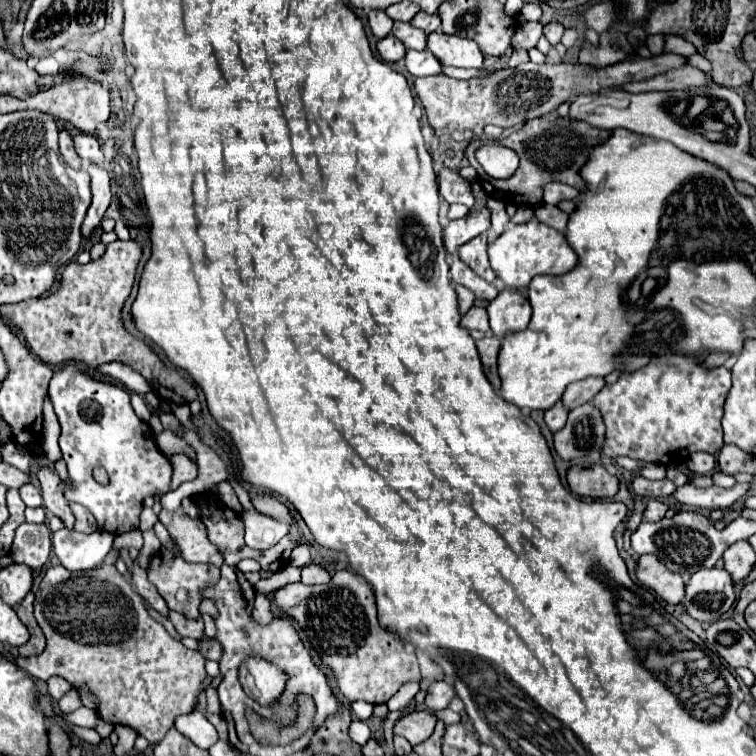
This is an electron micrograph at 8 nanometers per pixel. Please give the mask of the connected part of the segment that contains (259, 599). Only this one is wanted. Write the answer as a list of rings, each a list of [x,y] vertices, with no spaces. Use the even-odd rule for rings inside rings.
[[[258,593],[256,595],[256,607],[253,608],[252,618],[258,623],[270,623],[272,621],[272,601],[270,597],[264,593]]]

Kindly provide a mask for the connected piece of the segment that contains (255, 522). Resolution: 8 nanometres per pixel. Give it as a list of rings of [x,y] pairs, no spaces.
[[[242,509],[240,515],[246,525],[246,545],[252,549],[274,547],[290,531],[288,523],[272,519],[256,509]]]

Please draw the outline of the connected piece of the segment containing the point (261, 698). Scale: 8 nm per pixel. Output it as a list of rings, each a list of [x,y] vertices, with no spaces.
[[[252,655],[240,665],[238,679],[248,697],[252,697],[262,707],[272,707],[280,703],[288,675],[274,663]]]

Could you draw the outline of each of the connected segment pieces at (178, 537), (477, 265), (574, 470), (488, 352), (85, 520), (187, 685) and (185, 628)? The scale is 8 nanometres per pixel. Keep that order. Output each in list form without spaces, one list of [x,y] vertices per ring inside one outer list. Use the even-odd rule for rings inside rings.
[[[178,507],[176,511],[162,509],[158,517],[160,517],[162,525],[168,529],[170,537],[178,543],[182,557],[186,561],[212,563],[216,567],[222,567],[224,557],[216,549],[216,545],[212,545],[208,541],[206,527],[202,525],[200,519],[190,519],[182,507]]]
[[[480,235],[480,237],[474,237],[472,241],[468,241],[468,245],[462,245],[458,249],[460,253],[460,259],[470,265],[470,269],[480,275],[482,279],[486,279],[488,283],[492,283],[496,279],[496,273],[492,271],[490,263],[488,263],[488,255],[486,255],[486,235]]]
[[[572,465],[568,469],[568,485],[572,493],[590,499],[612,499],[618,493],[618,479],[602,465]]]
[[[486,335],[484,339],[476,341],[480,359],[482,359],[482,367],[484,367],[484,375],[492,383],[494,391],[500,389],[500,377],[498,377],[498,371],[496,371],[496,357],[498,357],[500,345],[502,345],[502,341],[498,337],[494,337],[494,335]]]
[[[70,503],[72,513],[76,515],[76,525],[74,529],[80,533],[94,533],[96,531],[96,519],[92,517],[92,513],[88,513],[88,509],[84,509],[78,503]]]
[[[112,549],[112,551],[108,553],[108,557],[104,559],[104,563],[102,563],[100,567],[96,567],[96,569],[72,573],[72,571],[64,569],[62,565],[56,565],[56,567],[50,567],[50,569],[46,571],[46,575],[44,575],[44,579],[42,579],[42,583],[40,583],[40,589],[38,589],[38,593],[36,593],[36,601],[34,601],[34,615],[36,615],[36,621],[38,621],[38,625],[42,627],[42,631],[44,631],[44,635],[46,635],[46,649],[44,649],[44,653],[40,653],[38,657],[16,657],[16,665],[18,665],[22,671],[26,671],[30,677],[34,677],[34,679],[48,681],[50,677],[60,675],[60,677],[64,677],[72,687],[88,685],[88,687],[96,693],[96,697],[98,697],[98,715],[100,715],[104,721],[130,725],[138,735],[146,737],[150,743],[158,743],[158,741],[172,729],[174,719],[176,719],[178,715],[184,715],[184,713],[194,711],[194,707],[196,707],[196,703],[198,703],[202,679],[206,677],[204,657],[202,657],[198,651],[192,651],[192,649],[184,647],[182,641],[172,639],[172,637],[166,633],[164,625],[158,623],[156,619],[152,619],[152,617],[148,615],[148,609],[146,609],[146,605],[144,605],[144,599],[134,591],[134,587],[130,585],[130,581],[128,581],[124,575],[118,573],[118,569],[116,569],[116,565],[114,565],[116,559],[118,559],[118,551]]]
[[[170,611],[170,621],[174,623],[176,631],[182,635],[182,637],[192,637],[192,639],[202,639],[204,635],[204,621],[202,617],[200,619],[188,619],[176,611]]]

